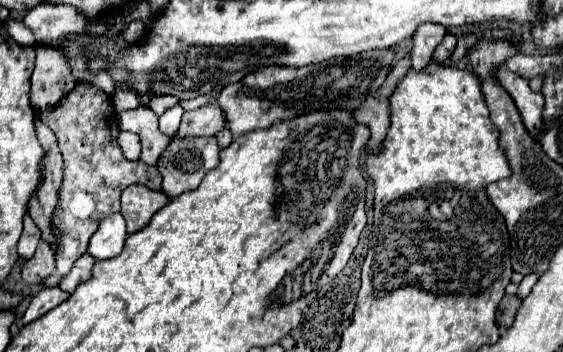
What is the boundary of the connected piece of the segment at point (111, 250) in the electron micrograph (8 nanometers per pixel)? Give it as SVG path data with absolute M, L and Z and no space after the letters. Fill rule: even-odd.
M112 214L106 216L98 230L94 232L88 252L96 258L96 260L106 260L106 258L114 258L118 256L118 252L124 248L124 242L128 238L126 232L126 220L122 214Z

